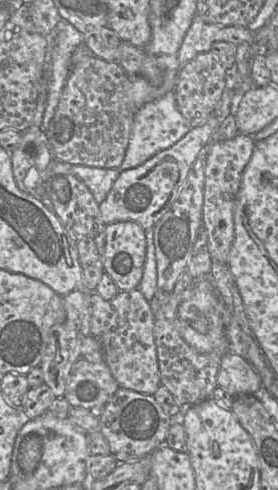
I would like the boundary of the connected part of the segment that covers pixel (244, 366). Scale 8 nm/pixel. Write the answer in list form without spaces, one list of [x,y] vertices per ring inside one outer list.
[[[227,352],[221,357],[217,385],[233,396],[254,395],[262,386],[261,377],[242,356]]]

